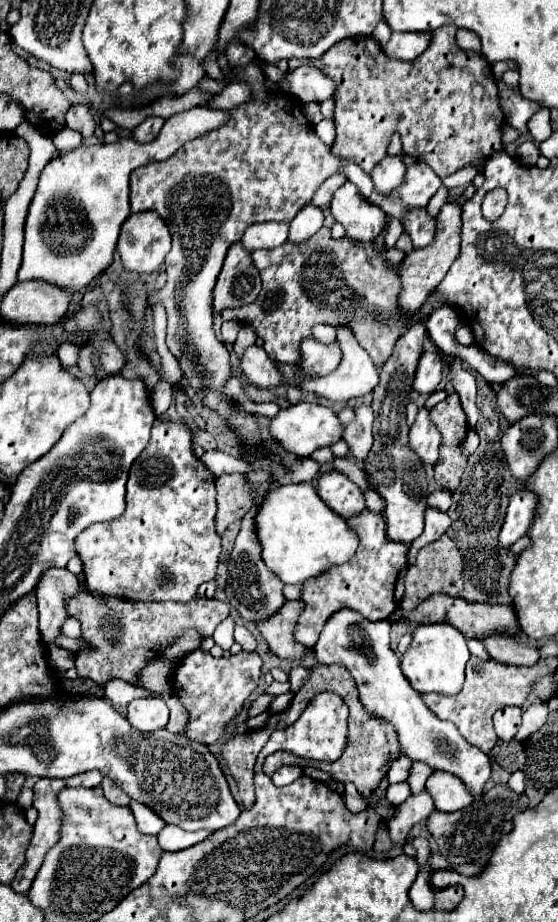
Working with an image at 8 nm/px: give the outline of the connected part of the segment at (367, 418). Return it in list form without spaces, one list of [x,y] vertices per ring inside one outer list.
[[[365,403],[357,405],[355,419],[343,431],[343,441],[349,445],[349,451],[357,461],[363,461],[371,451],[371,445],[373,445],[371,425],[373,425],[371,405],[365,405]]]

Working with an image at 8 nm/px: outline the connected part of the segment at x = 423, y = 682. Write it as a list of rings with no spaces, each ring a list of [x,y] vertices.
[[[429,623],[417,625],[413,631],[413,641],[403,655],[401,669],[413,689],[419,693],[441,693],[441,695],[457,695],[465,681],[465,663],[471,657],[467,649],[467,639],[461,631],[457,631],[449,623]]]

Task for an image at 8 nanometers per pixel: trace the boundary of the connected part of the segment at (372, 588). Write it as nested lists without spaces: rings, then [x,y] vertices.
[[[365,509],[361,515],[357,515],[357,519],[349,519],[349,527],[359,535],[359,547],[355,555],[347,563],[341,563],[313,579],[307,579],[301,587],[301,601],[305,603],[305,607],[297,619],[293,637],[309,649],[315,647],[321,629],[335,611],[353,609],[367,621],[381,621],[399,607],[399,593],[403,595],[403,577],[409,567],[409,545],[395,543],[387,537],[383,511],[373,513]]]

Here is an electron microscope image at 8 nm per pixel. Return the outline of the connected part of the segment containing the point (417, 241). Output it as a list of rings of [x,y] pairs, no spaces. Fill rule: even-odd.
[[[411,209],[403,219],[403,227],[409,231],[415,247],[427,247],[435,235],[435,219],[427,215],[425,209]]]

